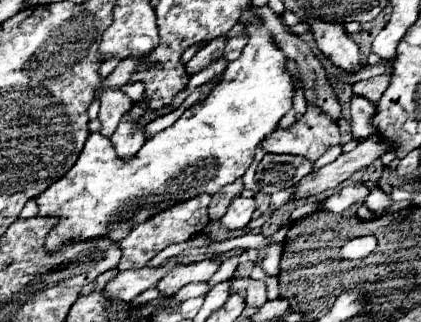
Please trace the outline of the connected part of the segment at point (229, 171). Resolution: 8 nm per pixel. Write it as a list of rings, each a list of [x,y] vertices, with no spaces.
[[[258,22],[248,24],[246,32],[248,44],[242,56],[228,64],[220,84],[210,92],[210,96],[202,104],[188,108],[170,128],[148,138],[140,152],[130,160],[120,160],[112,142],[100,132],[90,134],[78,162],[66,172],[66,176],[36,196],[38,216],[54,216],[60,220],[46,236],[46,252],[56,252],[70,242],[92,238],[110,238],[118,244],[132,228],[144,224],[148,218],[200,194],[214,196],[222,186],[244,176],[252,164],[256,146],[264,140],[264,136],[276,130],[280,118],[292,108],[294,96],[290,72],[284,70],[286,56],[280,48],[276,48],[270,32]]]

